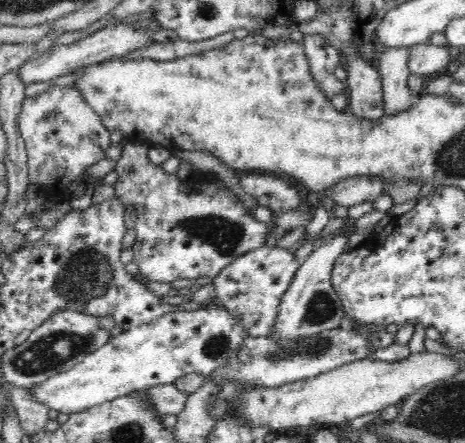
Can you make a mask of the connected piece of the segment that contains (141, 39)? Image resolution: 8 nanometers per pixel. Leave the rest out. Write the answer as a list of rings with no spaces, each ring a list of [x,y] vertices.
[[[119,23],[115,26],[100,29],[100,31],[70,45],[56,44],[43,53],[36,53],[30,61],[27,61],[18,69],[18,78],[27,87],[31,83],[56,80],[61,75],[66,75],[66,73],[72,73],[72,70],[80,69],[80,66],[92,65],[96,62],[107,60],[108,57],[120,57],[120,55],[124,55],[128,51],[142,49],[142,47],[151,45],[153,42],[174,43],[174,41],[178,40],[179,36],[172,29],[164,28],[160,31],[142,31]]]

